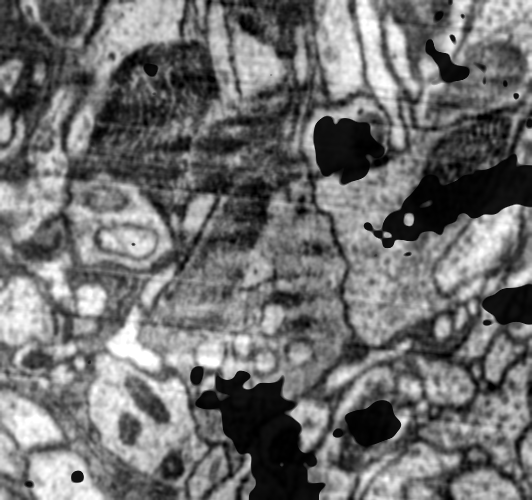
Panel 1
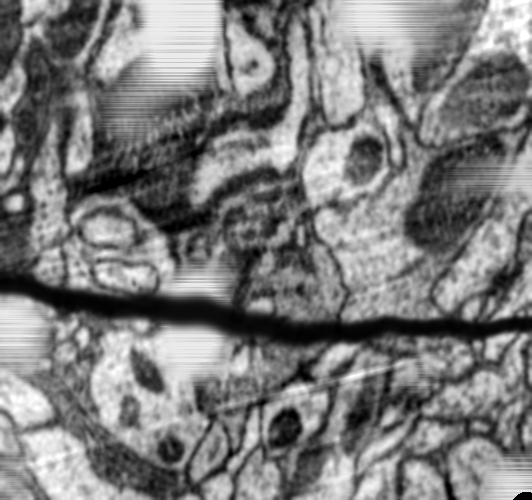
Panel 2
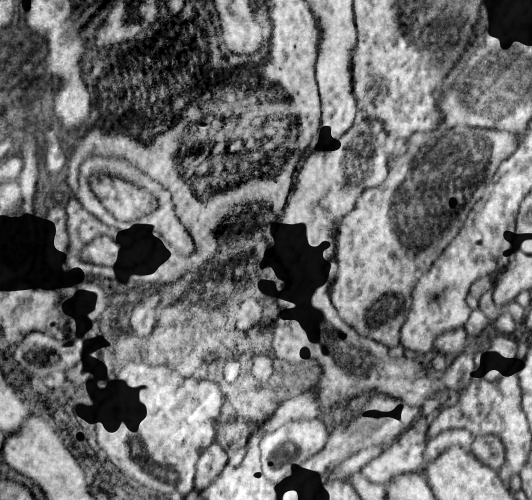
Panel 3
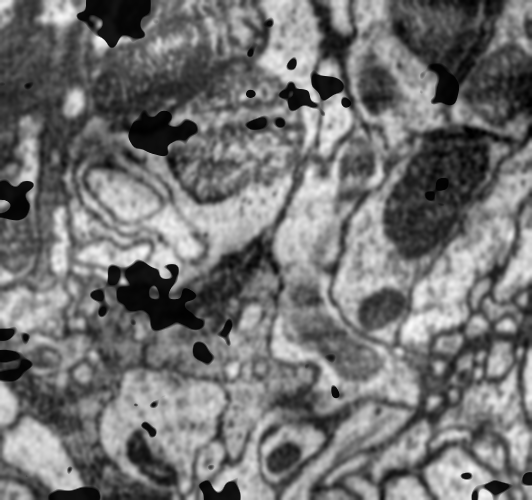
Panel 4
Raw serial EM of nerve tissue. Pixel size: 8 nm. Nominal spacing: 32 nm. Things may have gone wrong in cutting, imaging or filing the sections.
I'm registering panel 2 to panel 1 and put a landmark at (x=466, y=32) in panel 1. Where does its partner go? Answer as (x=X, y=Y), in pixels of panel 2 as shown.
(x=466, y=44)

